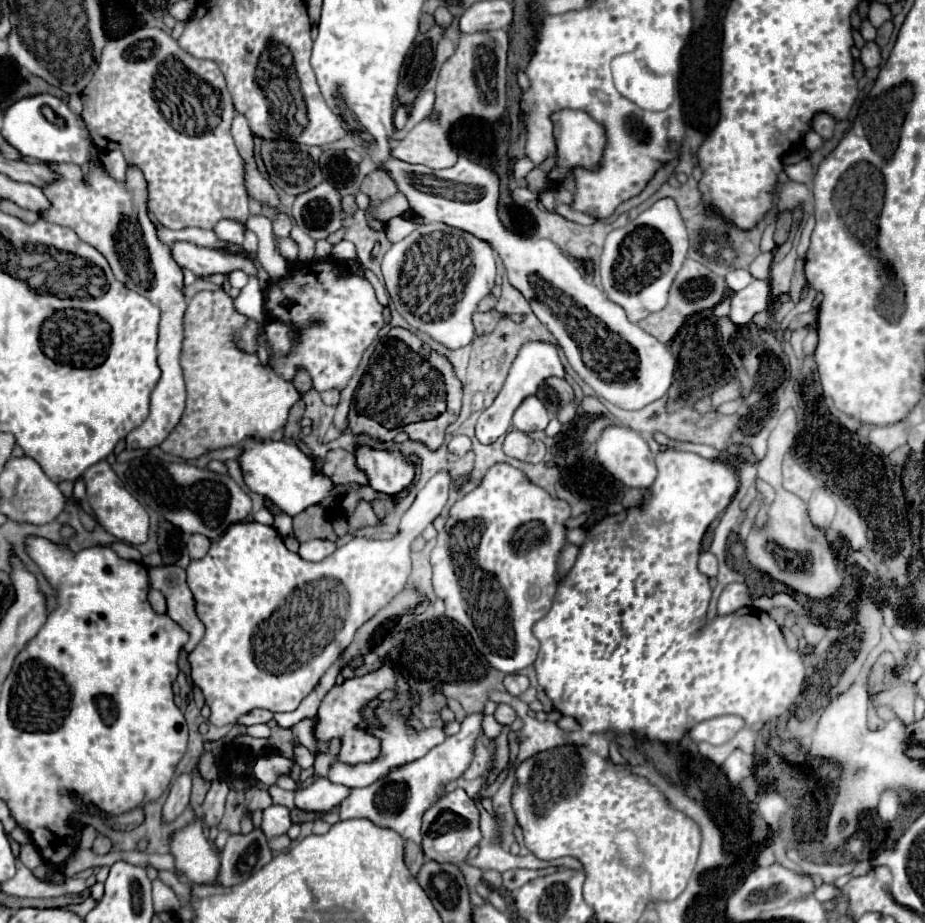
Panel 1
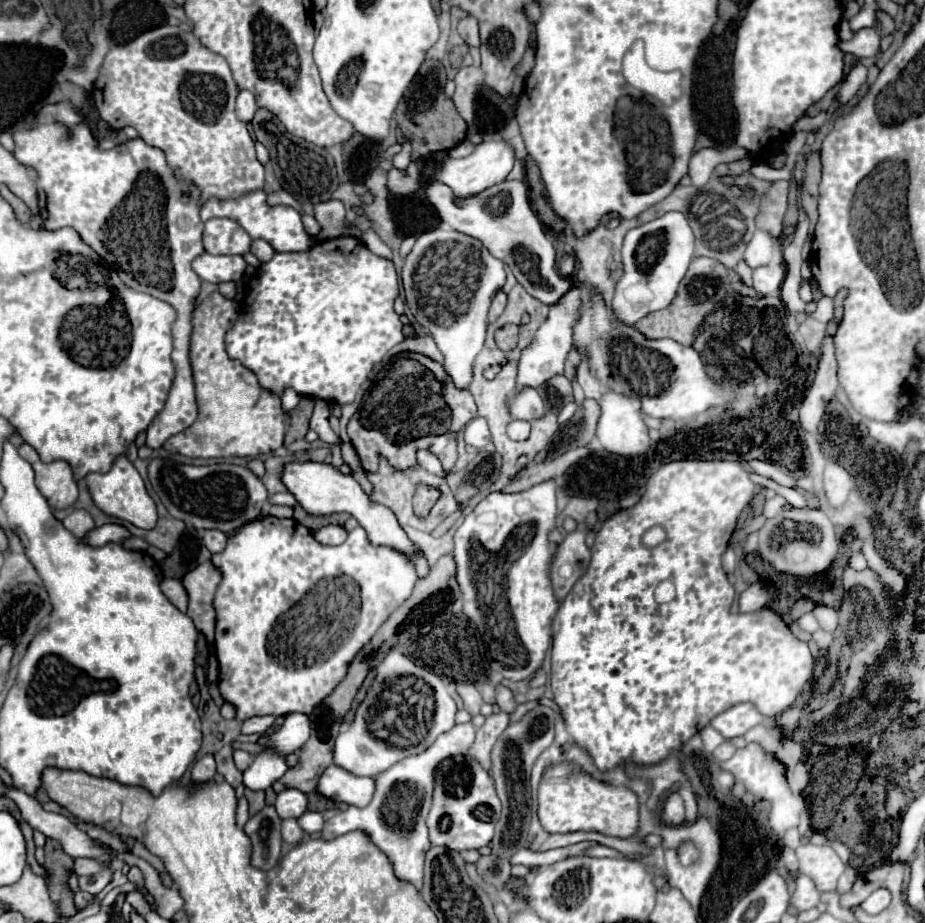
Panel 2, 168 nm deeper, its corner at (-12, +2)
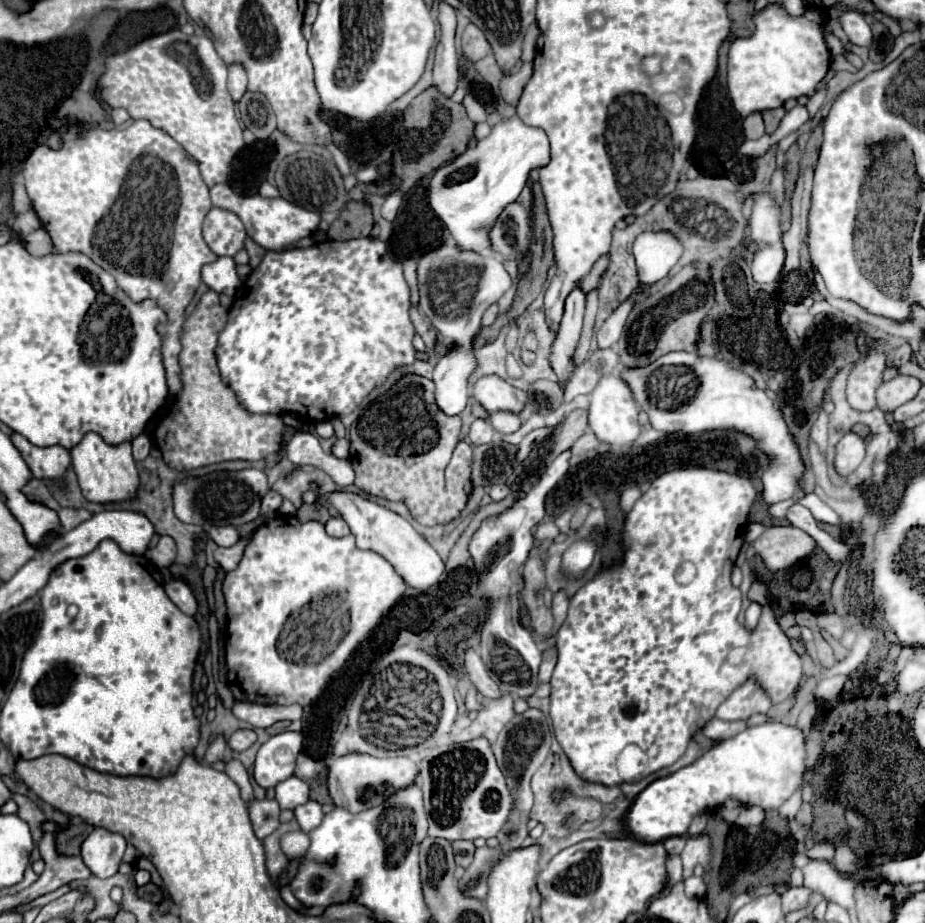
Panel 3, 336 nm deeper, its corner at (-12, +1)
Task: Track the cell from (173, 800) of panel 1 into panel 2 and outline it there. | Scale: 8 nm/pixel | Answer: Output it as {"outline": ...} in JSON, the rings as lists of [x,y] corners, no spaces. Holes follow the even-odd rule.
{"outline":[[[205,755],[201,757],[193,769],[191,769],[191,781],[193,783],[205,783],[211,781],[215,775],[215,757],[213,755]]]}

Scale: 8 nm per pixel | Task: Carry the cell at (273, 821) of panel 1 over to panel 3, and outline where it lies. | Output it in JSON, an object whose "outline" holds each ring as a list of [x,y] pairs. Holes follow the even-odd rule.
{"outline":[[[289,776],[287,780],[279,782],[275,790],[277,790],[275,798],[277,798],[281,810],[295,810],[297,806],[301,806],[303,802],[309,800],[309,784],[295,776]]]}

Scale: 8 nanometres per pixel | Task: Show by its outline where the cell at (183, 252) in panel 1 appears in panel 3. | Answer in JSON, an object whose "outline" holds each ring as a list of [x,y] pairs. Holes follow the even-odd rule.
{"outline":[[[217,258],[215,262],[203,266],[201,274],[203,282],[217,294],[233,296],[241,284],[237,276],[237,264],[233,258]]]}

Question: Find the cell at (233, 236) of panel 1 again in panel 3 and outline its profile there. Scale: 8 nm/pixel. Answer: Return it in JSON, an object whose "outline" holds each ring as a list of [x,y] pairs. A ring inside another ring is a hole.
{"outline":[[[229,186],[213,188],[211,190],[211,200],[213,200],[213,206],[237,214],[239,220],[243,222],[249,238],[255,244],[265,246],[265,250],[275,250],[275,252],[283,252],[285,248],[289,248],[291,244],[299,242],[301,238],[313,236],[317,232],[319,220],[321,220],[319,214],[303,210],[301,206],[295,206],[295,204],[287,202],[285,198],[263,198],[263,196],[231,194]]]}

